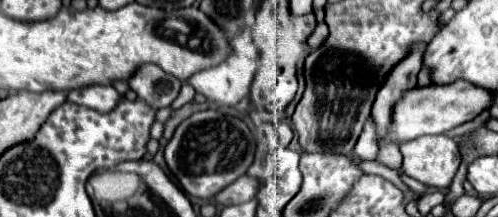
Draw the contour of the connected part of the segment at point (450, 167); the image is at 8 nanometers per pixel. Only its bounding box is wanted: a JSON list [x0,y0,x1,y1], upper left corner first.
[400,136,462,188]

